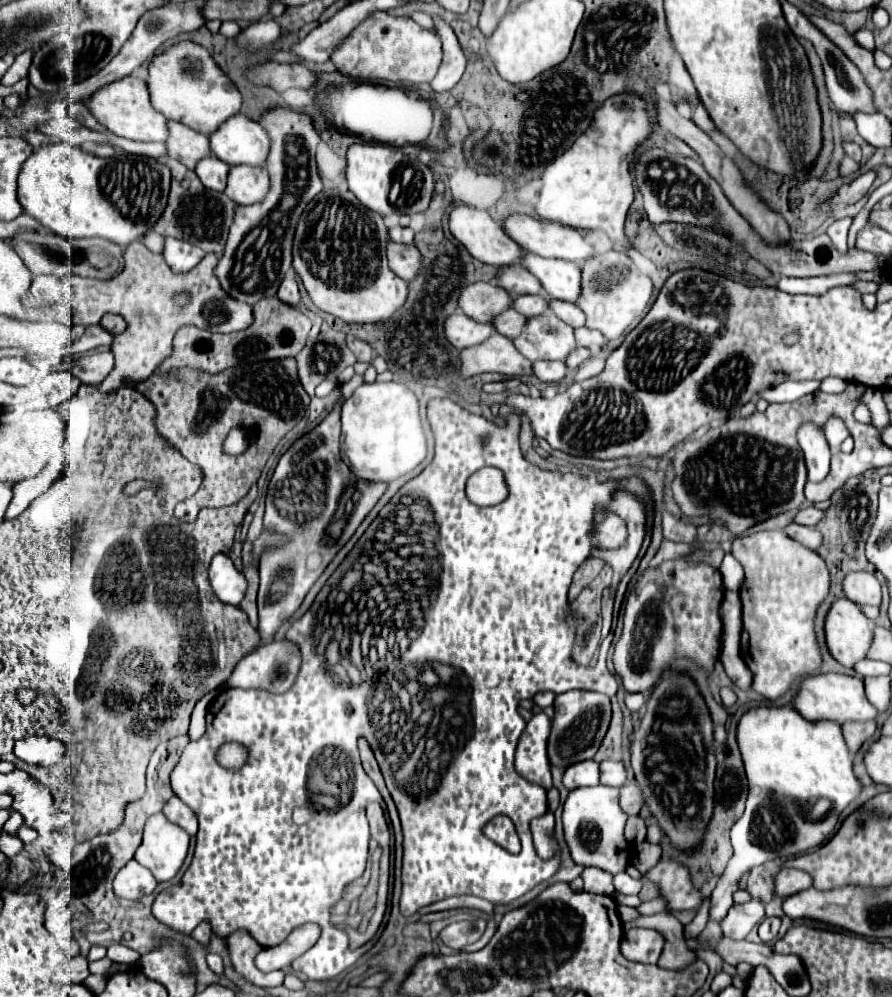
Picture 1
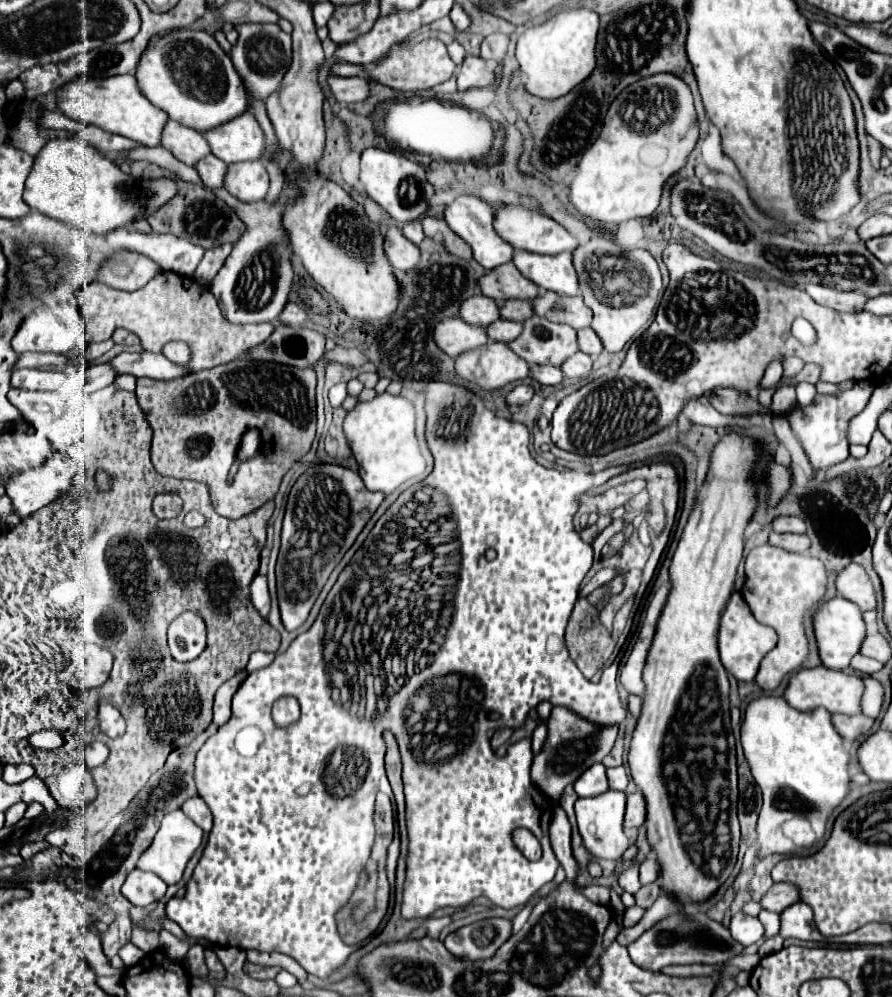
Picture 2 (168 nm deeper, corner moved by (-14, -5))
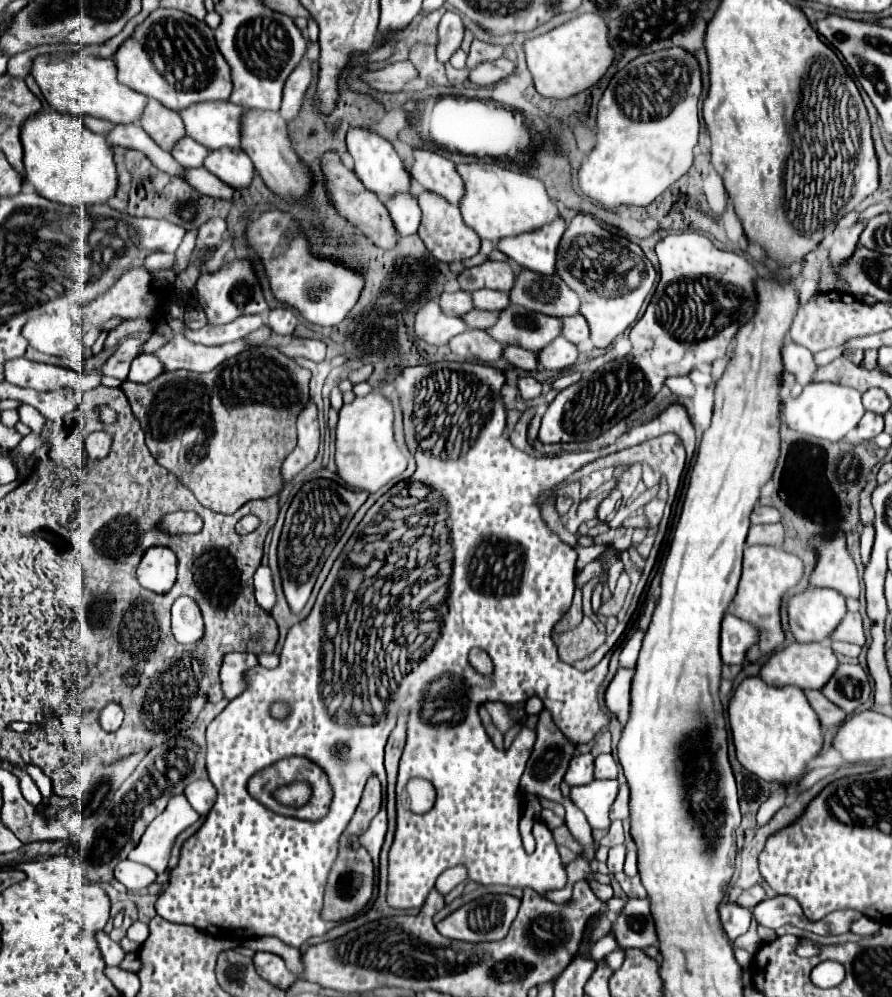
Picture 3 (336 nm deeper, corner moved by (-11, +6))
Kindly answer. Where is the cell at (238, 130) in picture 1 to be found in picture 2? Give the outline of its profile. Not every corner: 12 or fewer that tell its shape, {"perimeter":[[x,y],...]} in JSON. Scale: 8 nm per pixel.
{"perimeter":[[251,112],[203,132],[225,164],[259,160],[265,134]]}

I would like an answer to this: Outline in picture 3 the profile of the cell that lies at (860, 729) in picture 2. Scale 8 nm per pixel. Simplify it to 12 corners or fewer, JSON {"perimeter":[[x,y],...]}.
{"perimeter":[[804,689],[822,727],[840,725],[846,713],[820,691]]}

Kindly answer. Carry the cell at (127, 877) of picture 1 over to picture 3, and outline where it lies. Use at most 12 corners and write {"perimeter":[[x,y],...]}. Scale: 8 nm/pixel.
{"perimeter":[[124,859],[114,877],[128,891],[146,889],[156,873]]}

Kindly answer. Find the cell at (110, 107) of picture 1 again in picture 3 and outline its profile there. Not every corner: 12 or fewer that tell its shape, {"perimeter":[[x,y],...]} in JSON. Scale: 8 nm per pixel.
{"perimeter":[[40,55],[30,73],[58,113],[136,123],[146,97],[114,59]]}

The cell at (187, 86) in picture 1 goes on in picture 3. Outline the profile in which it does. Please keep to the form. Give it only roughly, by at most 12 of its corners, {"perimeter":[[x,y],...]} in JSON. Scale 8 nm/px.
{"perimeter":[[152,11],[116,51],[118,81],[180,111],[226,101],[214,31]]}

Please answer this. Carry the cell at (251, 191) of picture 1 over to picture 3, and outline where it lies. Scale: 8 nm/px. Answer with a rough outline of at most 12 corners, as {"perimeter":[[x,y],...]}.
{"perimeter":[[216,149],[204,167],[232,189],[252,183],[242,149]]}

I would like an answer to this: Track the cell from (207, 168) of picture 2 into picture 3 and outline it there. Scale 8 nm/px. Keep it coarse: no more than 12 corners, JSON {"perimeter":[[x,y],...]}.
{"perimeter":[[190,137],[172,147],[184,167],[200,167],[208,149]]}

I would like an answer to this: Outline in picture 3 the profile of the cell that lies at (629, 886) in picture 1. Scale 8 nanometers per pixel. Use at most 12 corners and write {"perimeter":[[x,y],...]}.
{"perimeter":[[616,845],[606,861],[610,873],[624,867],[624,845]]}

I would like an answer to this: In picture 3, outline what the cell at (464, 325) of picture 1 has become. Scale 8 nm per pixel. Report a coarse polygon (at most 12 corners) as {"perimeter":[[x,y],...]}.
{"perimeter":[[436,301],[416,313],[414,331],[430,345],[448,345],[468,327]]}

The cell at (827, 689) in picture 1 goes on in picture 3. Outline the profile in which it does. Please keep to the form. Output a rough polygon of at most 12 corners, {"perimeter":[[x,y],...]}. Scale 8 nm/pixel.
{"perimeter":[[790,643],[760,677],[772,687],[822,689],[838,659],[824,645]]}

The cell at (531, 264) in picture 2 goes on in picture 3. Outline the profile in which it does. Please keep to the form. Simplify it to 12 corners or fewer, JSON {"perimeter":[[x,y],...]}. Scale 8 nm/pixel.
{"perimeter":[[564,219],[504,237],[496,247],[520,267],[556,273]]}

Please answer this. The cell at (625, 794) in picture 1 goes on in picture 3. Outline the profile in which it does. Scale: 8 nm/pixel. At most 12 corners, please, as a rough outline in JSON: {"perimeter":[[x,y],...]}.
{"perimeter":[[620,785],[612,803],[612,821],[628,819],[628,785]]}

